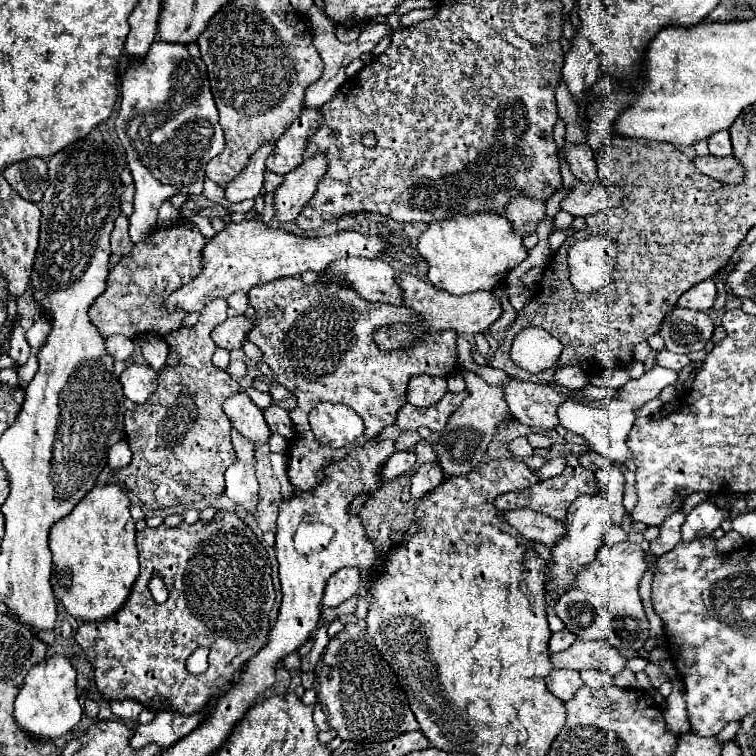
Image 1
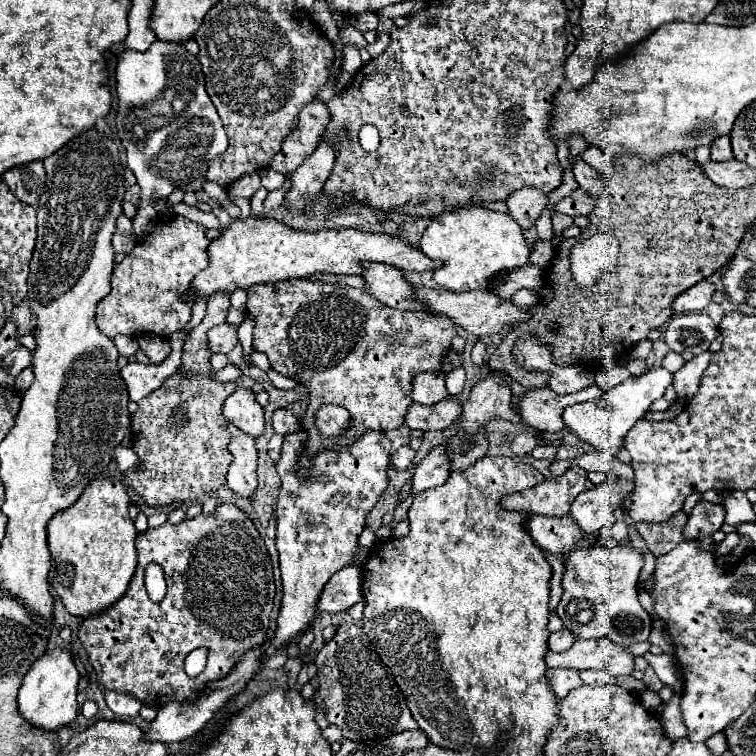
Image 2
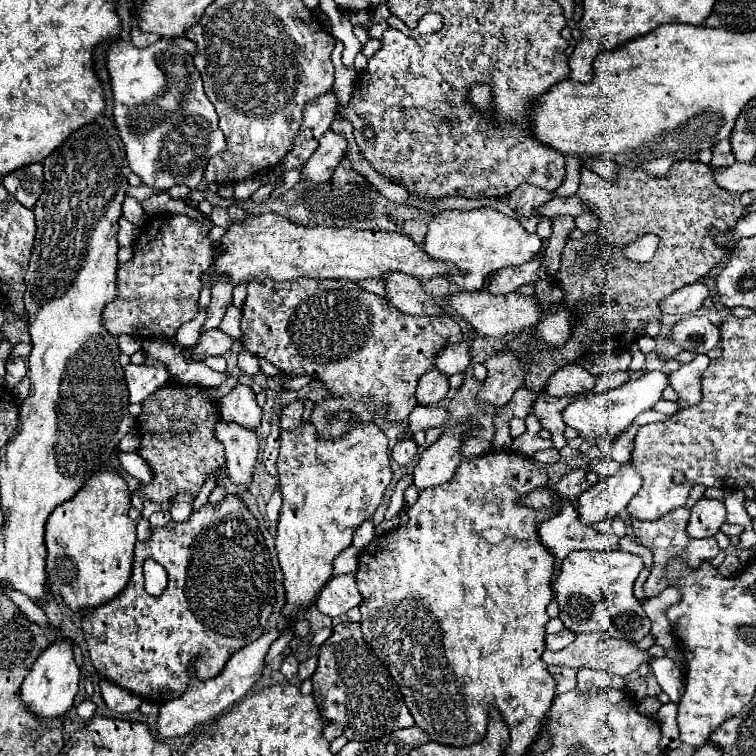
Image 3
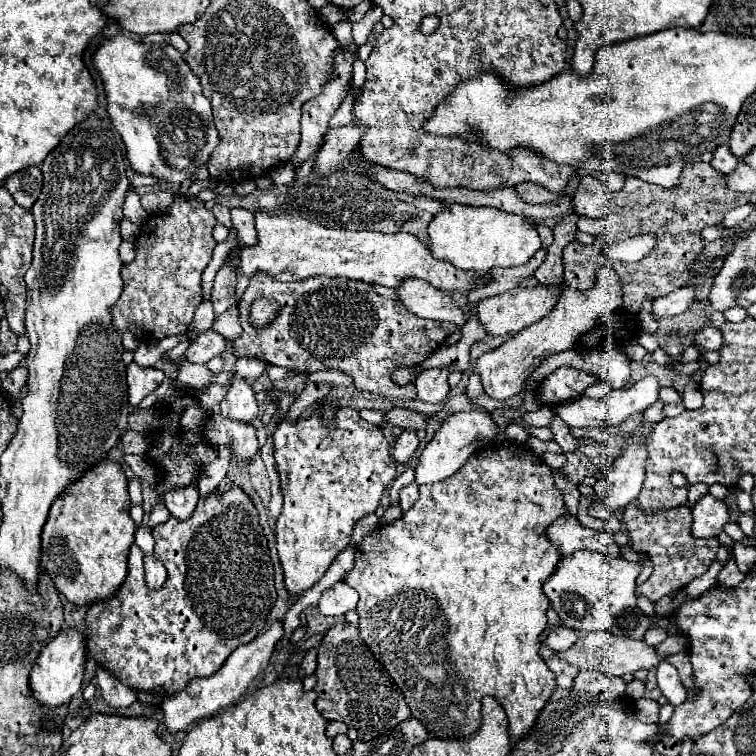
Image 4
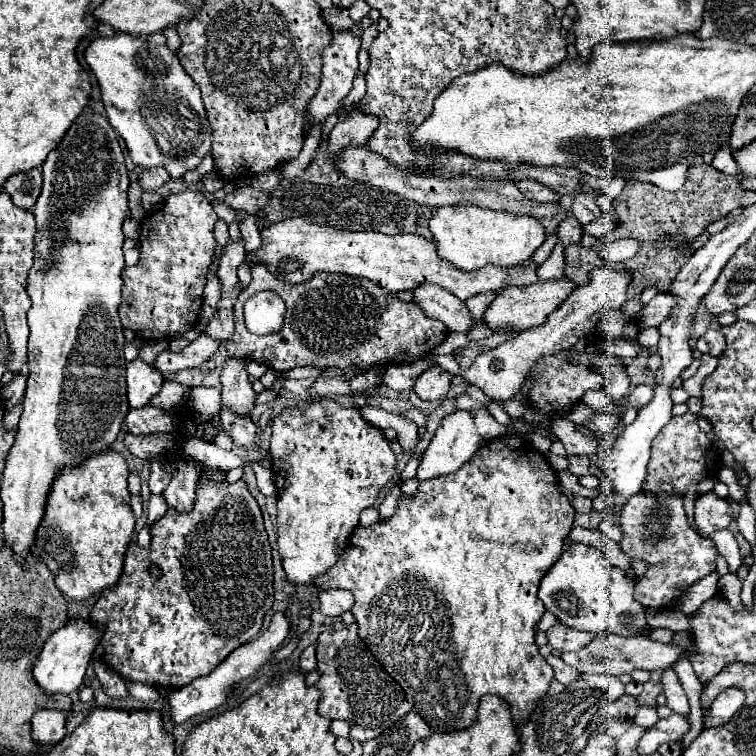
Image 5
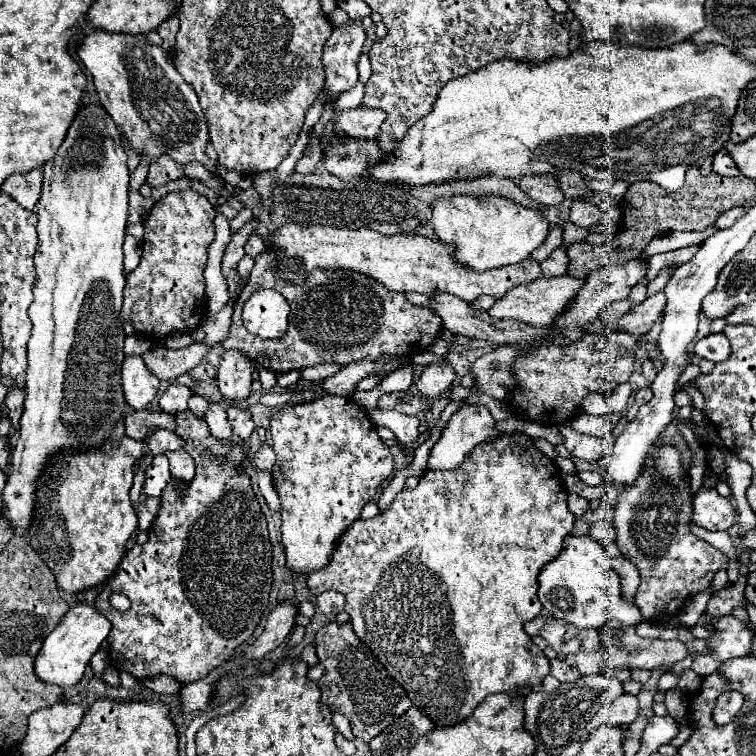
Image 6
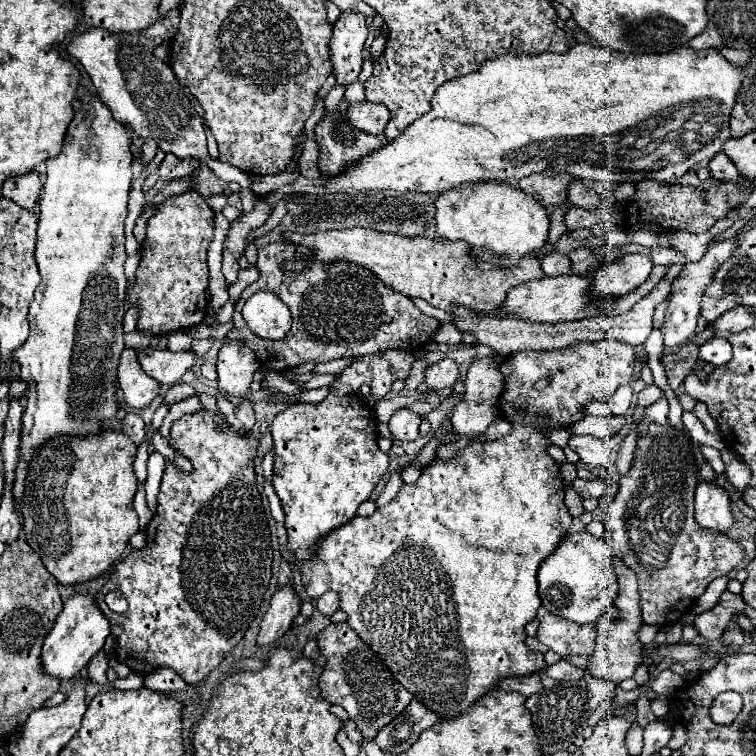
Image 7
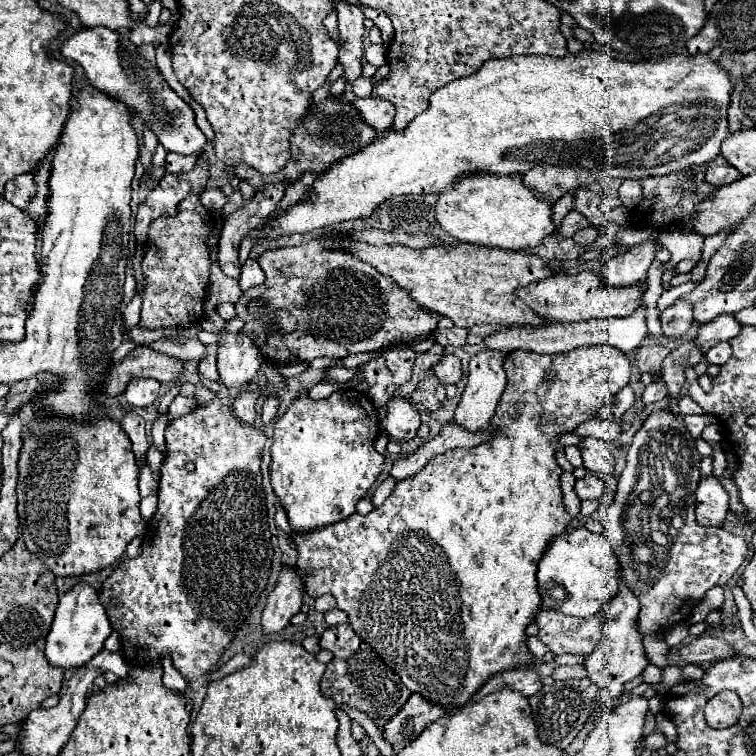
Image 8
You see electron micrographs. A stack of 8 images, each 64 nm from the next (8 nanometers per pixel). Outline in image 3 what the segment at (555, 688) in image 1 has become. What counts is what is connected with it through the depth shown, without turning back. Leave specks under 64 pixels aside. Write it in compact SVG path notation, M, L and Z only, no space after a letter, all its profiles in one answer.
M548 666L548 672L554 676L556 680L556 692L568 692L572 688L576 688L576 668L568 668L568 666Z

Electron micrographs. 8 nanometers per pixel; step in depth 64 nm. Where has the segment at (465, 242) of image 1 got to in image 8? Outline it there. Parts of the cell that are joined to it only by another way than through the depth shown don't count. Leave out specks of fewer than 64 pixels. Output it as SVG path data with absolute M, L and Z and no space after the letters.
M470 172L460 176L454 188L444 190L436 202L436 218L440 226L458 242L504 248L528 250L542 244L542 238L556 230L552 222L552 204L536 198L530 188L524 188L522 174L492 174Z

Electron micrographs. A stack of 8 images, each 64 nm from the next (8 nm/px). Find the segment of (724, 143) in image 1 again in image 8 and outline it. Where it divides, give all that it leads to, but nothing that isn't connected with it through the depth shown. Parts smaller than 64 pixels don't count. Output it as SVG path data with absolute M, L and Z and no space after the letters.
M718 156L718 158L714 158L714 160L708 164L704 176L706 176L706 182L710 182L710 184L714 184L714 186L724 186L724 184L736 182L742 174L740 174L736 168L732 168L722 156Z

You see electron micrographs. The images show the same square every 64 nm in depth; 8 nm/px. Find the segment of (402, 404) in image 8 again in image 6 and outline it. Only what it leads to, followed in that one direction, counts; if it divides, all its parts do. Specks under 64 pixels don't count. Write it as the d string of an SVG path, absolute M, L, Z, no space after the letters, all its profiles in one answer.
M378 408L372 410L368 416L370 416L370 420L374 420L374 424L388 426L394 432L398 442L412 444L418 438L418 424L420 422L416 416L408 416L398 410L378 410Z

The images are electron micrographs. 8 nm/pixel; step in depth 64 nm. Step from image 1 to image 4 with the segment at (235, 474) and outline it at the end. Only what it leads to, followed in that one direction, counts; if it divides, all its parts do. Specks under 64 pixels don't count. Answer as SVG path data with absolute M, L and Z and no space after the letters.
M210 416L204 424L204 438L210 444L230 444L232 458L252 460L260 450L256 428L250 422L236 422L224 416Z

